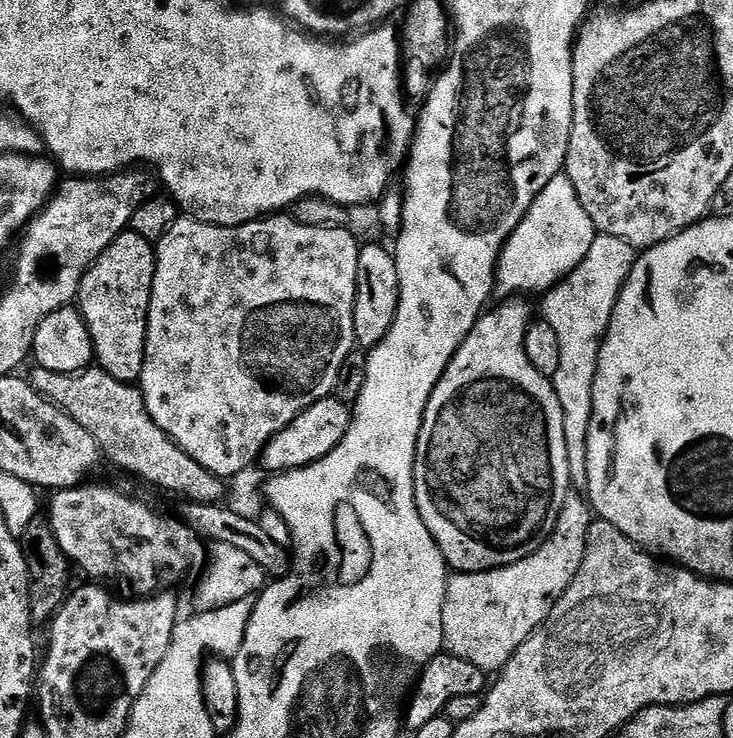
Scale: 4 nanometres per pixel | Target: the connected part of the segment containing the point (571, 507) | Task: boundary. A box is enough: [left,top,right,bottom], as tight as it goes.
[442,494,594,674]

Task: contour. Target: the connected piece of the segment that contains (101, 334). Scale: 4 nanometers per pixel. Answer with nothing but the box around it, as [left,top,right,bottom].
[78,230,156,384]

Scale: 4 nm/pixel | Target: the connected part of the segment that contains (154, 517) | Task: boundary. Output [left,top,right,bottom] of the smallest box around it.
[46,482,206,598]

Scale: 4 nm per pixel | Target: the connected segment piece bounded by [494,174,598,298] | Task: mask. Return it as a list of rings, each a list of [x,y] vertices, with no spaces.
[[[561,174],[559,176],[555,176],[554,178],[550,178],[550,186],[546,186],[546,190],[542,190],[542,194],[538,194],[538,198],[534,198],[534,202],[530,206],[530,210],[526,214],[526,218],[522,218],[522,222],[519,224],[519,226],[516,227],[514,230],[514,234],[510,234],[510,238],[506,243],[504,243],[504,249],[500,252],[500,260],[496,264],[496,286],[494,289],[495,295],[497,297],[500,296],[500,298],[516,298],[519,297],[521,294],[528,294],[524,292],[537,292],[537,294],[543,294],[548,292],[549,290],[552,289],[553,286],[556,285],[556,283],[560,280],[566,279],[569,274],[571,274],[574,269],[578,266],[578,262],[582,262],[582,258],[586,258],[586,253],[589,252],[590,250],[590,242],[594,242],[594,238],[598,235],[596,227],[594,226],[594,222],[590,222],[590,214],[586,214],[586,206],[582,206],[582,202],[578,198],[578,190],[574,190],[574,182],[572,179],[569,178],[567,174]]]

